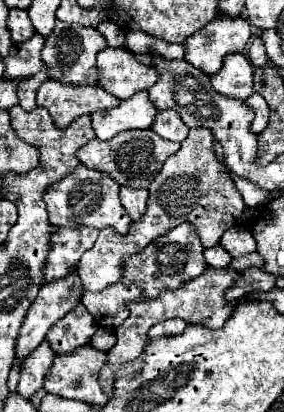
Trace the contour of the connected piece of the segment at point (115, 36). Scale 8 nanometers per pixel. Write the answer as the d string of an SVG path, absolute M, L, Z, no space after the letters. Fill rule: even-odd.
M101 23L101 25L97 25L97 29L105 35L109 47L113 47L113 49L127 49L125 33L115 23Z

